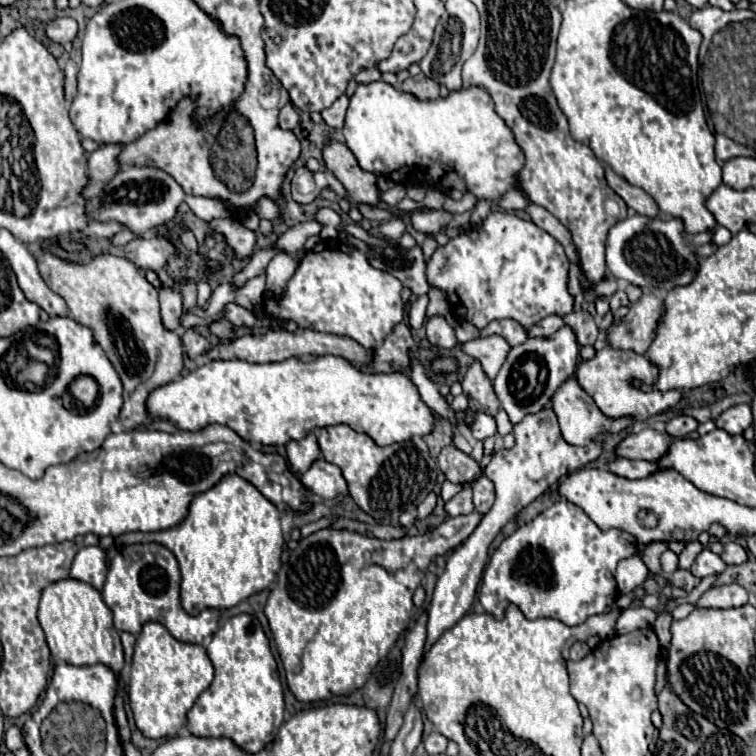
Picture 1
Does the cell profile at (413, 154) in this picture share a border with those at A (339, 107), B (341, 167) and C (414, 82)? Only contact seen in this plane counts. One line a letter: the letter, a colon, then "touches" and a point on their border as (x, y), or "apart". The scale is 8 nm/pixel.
A: touches (345, 115)
B: touches (356, 159)
C: touches (417, 96)

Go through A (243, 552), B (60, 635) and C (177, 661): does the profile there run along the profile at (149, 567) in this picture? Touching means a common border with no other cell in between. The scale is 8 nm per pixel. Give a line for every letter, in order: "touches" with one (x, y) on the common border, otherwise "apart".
A: touches (180, 582)
B: touches (108, 609)
C: touches (169, 632)

